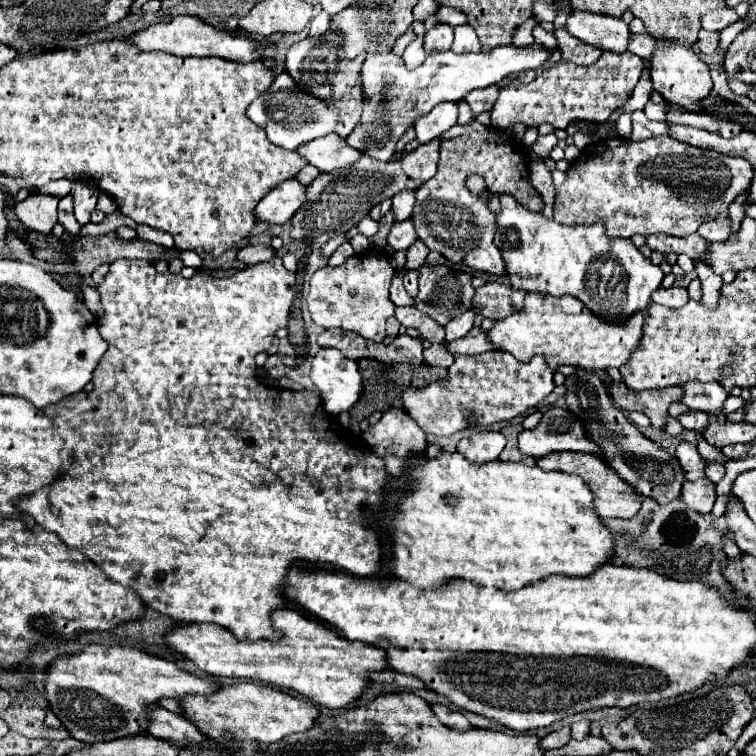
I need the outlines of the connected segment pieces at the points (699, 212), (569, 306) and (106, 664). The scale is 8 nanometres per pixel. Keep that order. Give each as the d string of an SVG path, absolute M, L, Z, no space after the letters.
M604 138L604 140L596 140L592 144L588 144L576 162L570 164L568 172L566 172L566 182L556 190L556 198L554 198L554 220L558 224L564 224L564 226L578 226L578 224L596 224L598 220L604 224L606 228L606 236L610 240L614 238L632 238L634 234L642 234L642 236L648 236L648 234L656 234L656 232L662 232L662 234L668 234L668 236L678 236L678 238L684 238L692 232L698 230L700 224L704 224L706 220L716 220L718 216L728 216L728 206L734 202L734 198L742 192L746 192L750 188L750 182L752 182L752 166L748 164L748 160L740 160L740 158L732 158L732 156L726 156L724 162L716 162L714 158L714 164L712 164L712 158L704 152L700 152L700 148L694 148L694 146L688 146L688 144L680 144L678 140L644 140L644 142L630 142L626 138Z
M526 294L524 308L496 322L488 330L488 340L496 346L496 350L510 352L520 362L530 362L532 356L542 354L552 372L556 372L562 364L608 370L612 366L620 368L638 348L644 318L646 314L638 312L626 324L608 324L590 314L590 310L582 306L582 302L574 296L550 298Z
M86 646L84 652L76 656L60 656L54 660L54 664L46 672L46 696L50 702L52 712L58 716L62 726L80 742L94 744L94 742L106 742L136 734L148 732L148 706L158 704L160 698L184 698L188 694L214 694L220 686L210 680L196 674L190 674L182 668L178 668L174 662L162 660L158 656L124 648L124 646Z

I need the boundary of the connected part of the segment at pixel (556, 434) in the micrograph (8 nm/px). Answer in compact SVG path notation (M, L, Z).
M550 408L534 430L524 430L518 436L518 450L532 458L542 458L550 452L586 452L600 456L600 448L586 438L582 422L564 408Z

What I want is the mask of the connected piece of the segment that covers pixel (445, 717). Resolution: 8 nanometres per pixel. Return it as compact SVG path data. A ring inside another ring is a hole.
M434 704L432 706L434 714L438 716L438 720L448 726L448 728L454 728L458 732L466 732L472 728L472 724L466 720L466 716L460 712L460 710L454 710L450 706L442 706L442 704Z

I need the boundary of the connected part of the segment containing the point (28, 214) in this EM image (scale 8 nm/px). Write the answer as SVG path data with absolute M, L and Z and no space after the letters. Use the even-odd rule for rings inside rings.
M30 194L24 202L14 206L18 220L32 232L50 234L58 222L58 198L46 194Z

